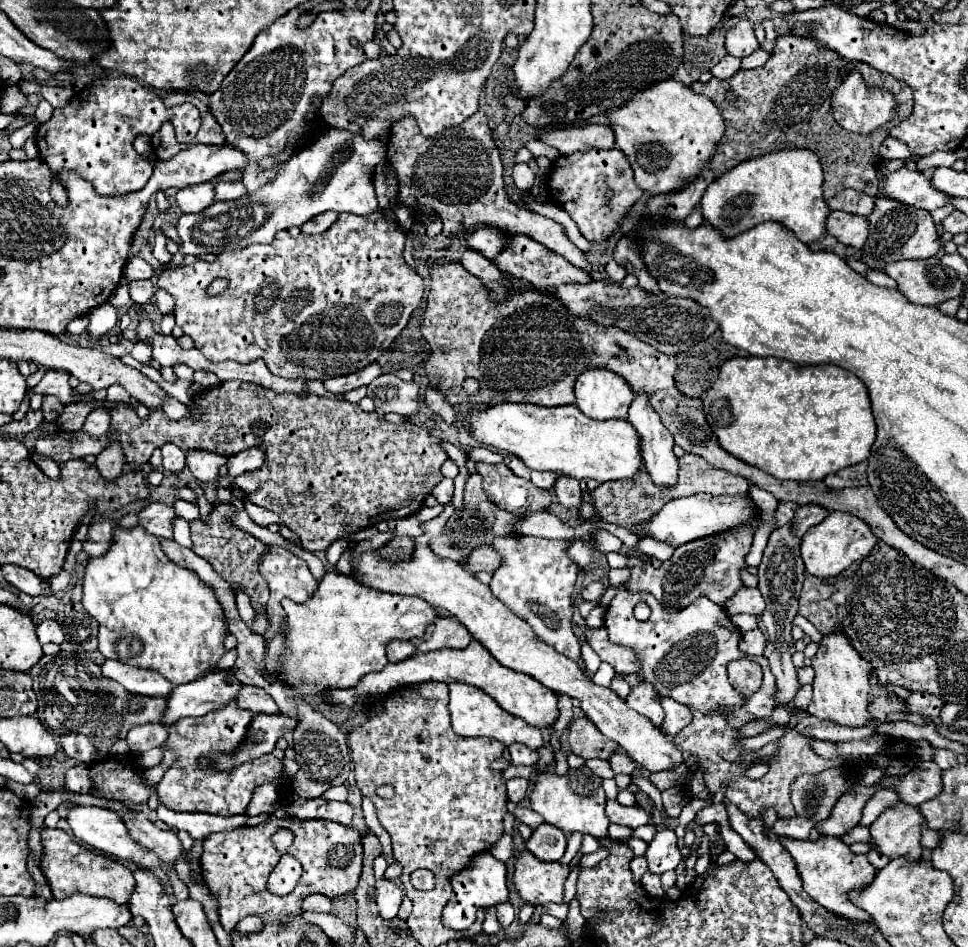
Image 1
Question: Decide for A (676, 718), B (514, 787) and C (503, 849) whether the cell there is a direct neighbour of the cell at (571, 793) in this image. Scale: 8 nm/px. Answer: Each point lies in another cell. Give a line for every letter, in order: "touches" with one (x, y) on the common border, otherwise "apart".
A: apart
B: touches (528, 792)
C: apart

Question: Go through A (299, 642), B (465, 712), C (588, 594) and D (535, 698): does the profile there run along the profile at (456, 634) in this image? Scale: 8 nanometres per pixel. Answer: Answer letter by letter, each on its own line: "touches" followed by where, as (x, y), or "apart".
A: touches (426, 627)
B: apart
C: apart
D: touches (446, 647)

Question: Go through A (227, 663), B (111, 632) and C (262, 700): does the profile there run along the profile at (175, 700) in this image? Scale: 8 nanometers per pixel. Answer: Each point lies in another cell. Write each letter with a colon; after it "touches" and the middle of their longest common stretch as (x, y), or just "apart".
A: touches (223, 670)
B: touches (193, 680)
C: touches (238, 693)

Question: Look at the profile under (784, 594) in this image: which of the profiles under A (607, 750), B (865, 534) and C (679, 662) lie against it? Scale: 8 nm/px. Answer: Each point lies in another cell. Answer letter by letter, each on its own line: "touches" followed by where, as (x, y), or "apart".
A: apart
B: touches (801, 556)
C: touches (774, 679)

